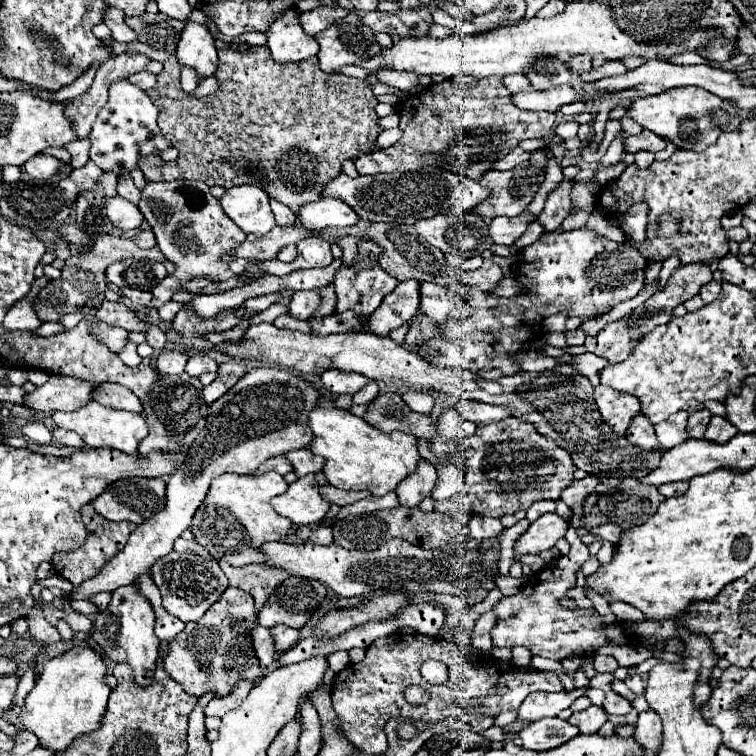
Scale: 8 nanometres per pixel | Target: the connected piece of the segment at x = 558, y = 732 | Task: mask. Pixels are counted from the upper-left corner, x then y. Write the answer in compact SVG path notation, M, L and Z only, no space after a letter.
M543 718L541 722L533 722L533 726L525 726L519 732L523 748L527 750L549 750L553 746L561 746L577 734L577 726L561 718Z

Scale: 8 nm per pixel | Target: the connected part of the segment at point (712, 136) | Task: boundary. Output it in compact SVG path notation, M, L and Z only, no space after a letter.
M681 86L681 88L671 88L657 96L635 98L627 108L627 116L637 124L641 124L643 128L687 150L705 150L719 138L721 132L729 132L739 126L739 114L737 110L731 108L729 102L697 86Z

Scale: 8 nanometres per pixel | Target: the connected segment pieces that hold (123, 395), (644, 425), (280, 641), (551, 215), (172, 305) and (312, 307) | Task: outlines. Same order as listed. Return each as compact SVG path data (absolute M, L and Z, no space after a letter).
M101 384L101 390L97 390L97 398L99 404L107 406L107 408L115 408L115 410L129 410L129 412L143 412L143 404L141 400L125 386L121 384Z
M637 414L637 418L633 418L633 422L627 430L627 440L637 448L645 448L645 450L659 448L653 424L643 414Z
M275 626L271 628L271 634L277 642L277 650L279 652L287 652L289 648L293 648L297 644L297 638L299 638L299 630L293 630L293 628L287 628L287 626Z
M563 178L555 190L551 190L547 194L547 200L545 200L545 208L539 216L539 222L543 224L543 228L549 232L549 230L555 230L561 226L561 222L569 216L569 212L573 210L571 206L571 190L573 190L573 180L567 180Z
M171 300L159 308L158 313L164 321L171 322L181 307L181 303Z
M305 290L305 292L295 292L289 304L289 314L299 320L309 320L317 308L321 306L321 294L319 290Z

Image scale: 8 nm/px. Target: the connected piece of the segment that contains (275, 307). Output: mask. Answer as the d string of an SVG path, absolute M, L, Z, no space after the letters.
M279 303L272 304L269 308L259 313L258 315L249 319L249 325L258 324L261 322L270 322L273 323L274 319L280 315L287 314L288 307L281 305Z

